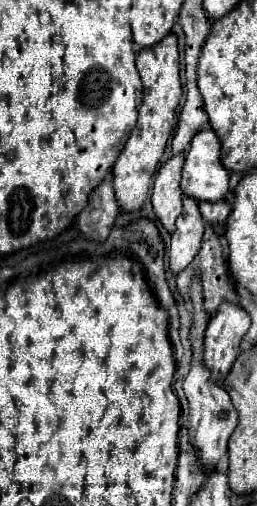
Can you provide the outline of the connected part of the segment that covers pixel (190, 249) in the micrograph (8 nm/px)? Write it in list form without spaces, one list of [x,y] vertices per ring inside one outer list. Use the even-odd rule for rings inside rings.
[[[184,198],[184,210],[176,220],[176,232],[172,234],[172,246],[168,252],[168,264],[174,274],[182,272],[198,254],[202,246],[204,218],[200,216],[198,202]]]

